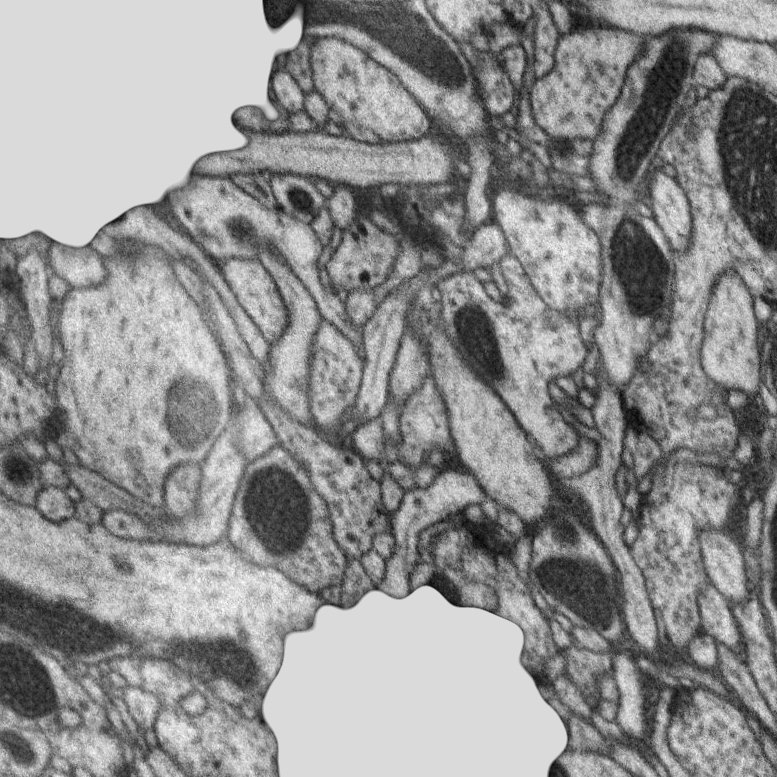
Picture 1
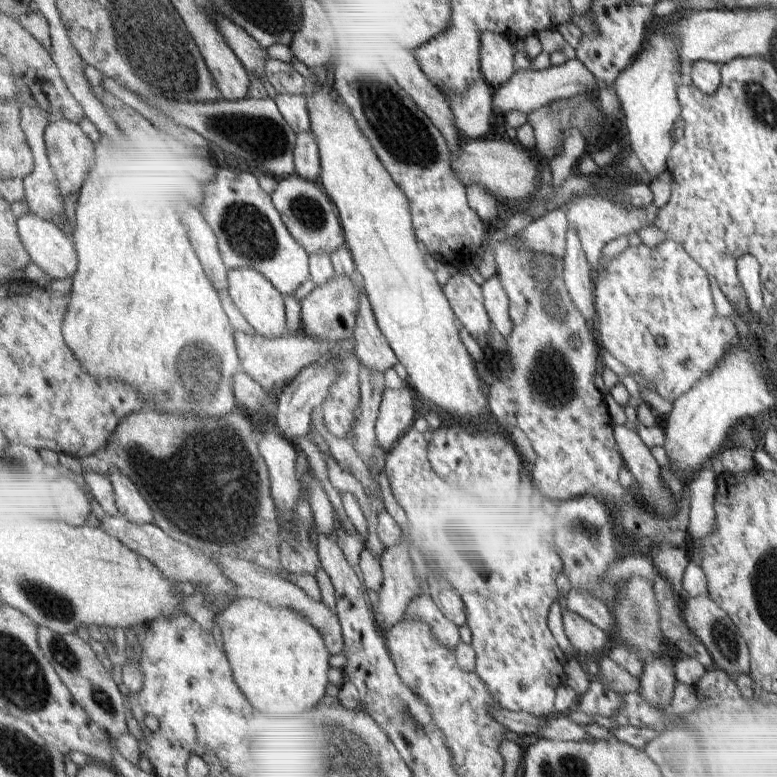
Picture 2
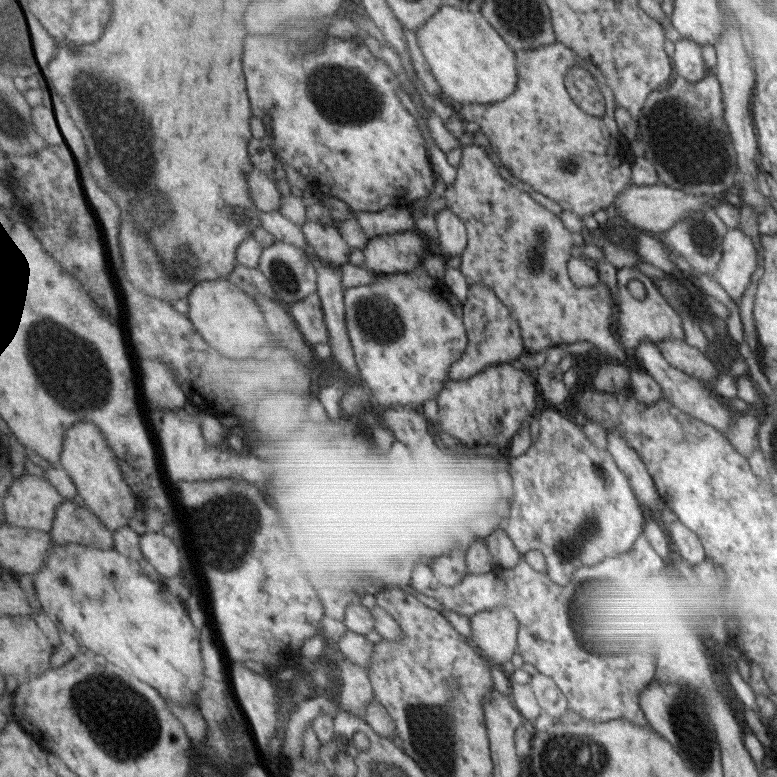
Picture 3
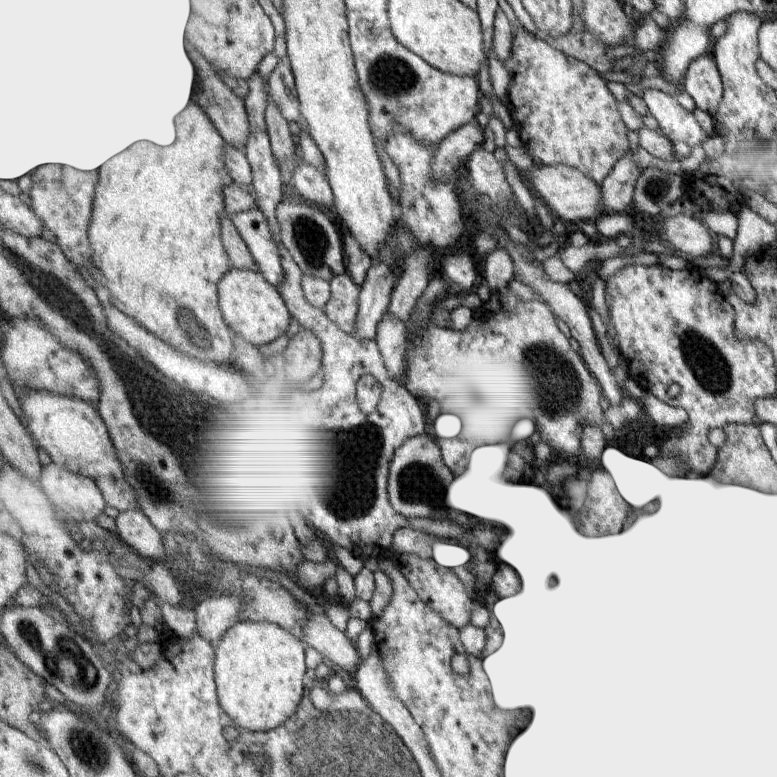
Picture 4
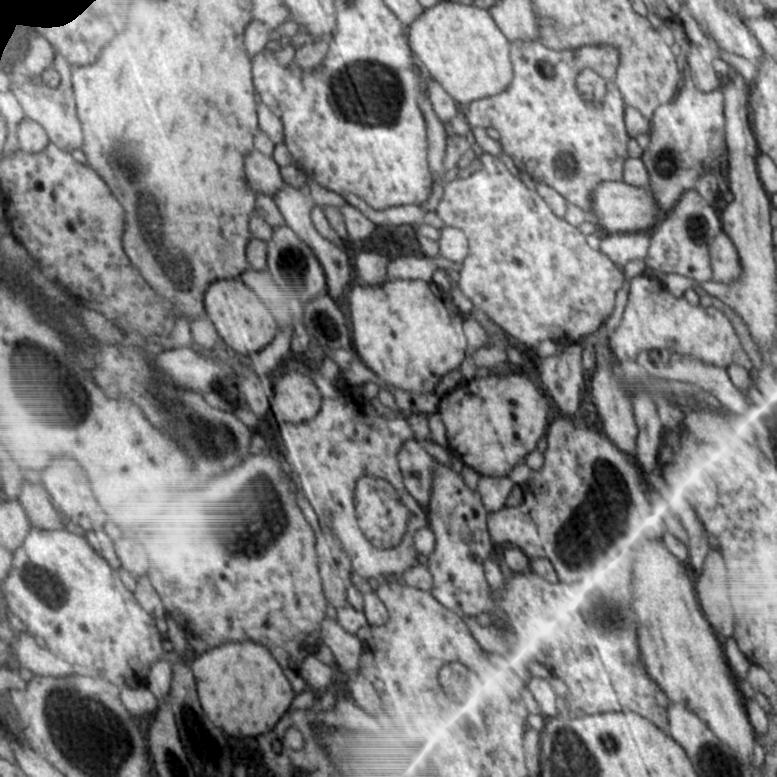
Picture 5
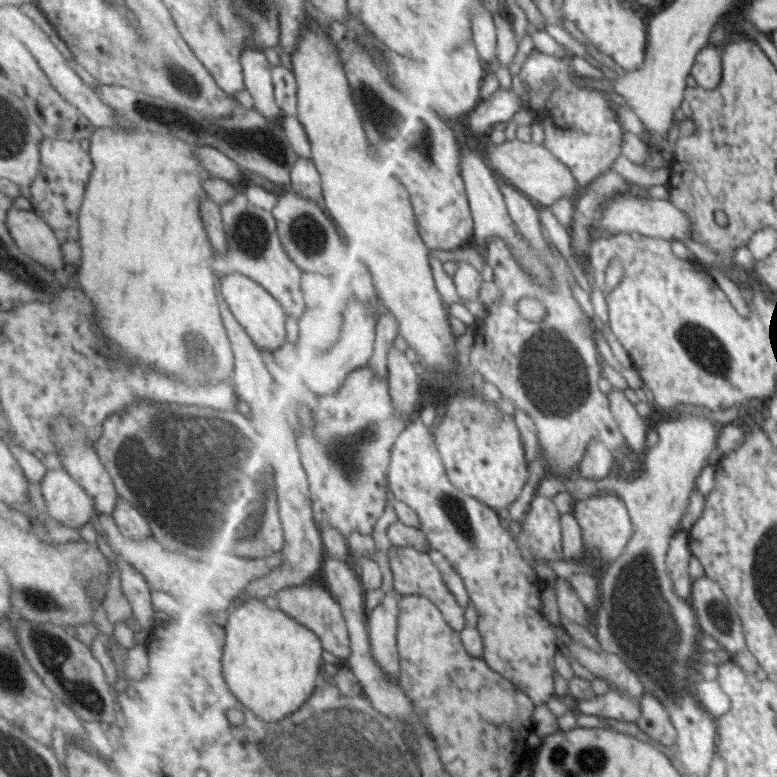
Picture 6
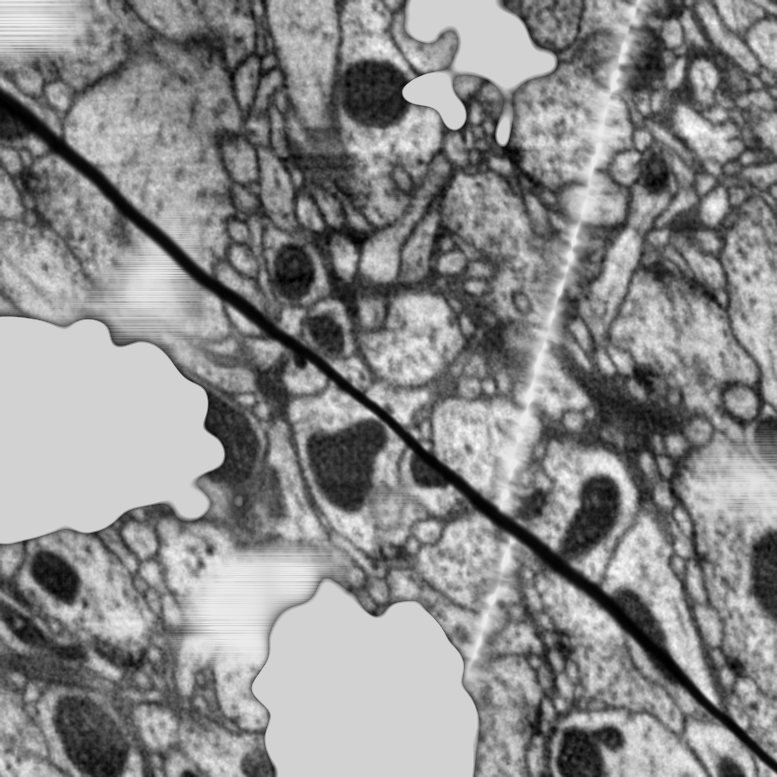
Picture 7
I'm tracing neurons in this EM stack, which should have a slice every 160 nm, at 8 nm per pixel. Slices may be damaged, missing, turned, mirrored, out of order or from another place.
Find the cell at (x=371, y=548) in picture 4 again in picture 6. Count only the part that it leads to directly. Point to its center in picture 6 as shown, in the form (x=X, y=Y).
(x=347, y=456)

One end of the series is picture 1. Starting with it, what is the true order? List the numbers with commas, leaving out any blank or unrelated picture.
1, 2, 6, 4, 7, 5, 3

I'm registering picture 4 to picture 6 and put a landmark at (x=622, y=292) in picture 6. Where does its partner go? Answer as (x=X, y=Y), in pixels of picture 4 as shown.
(x=620, y=298)

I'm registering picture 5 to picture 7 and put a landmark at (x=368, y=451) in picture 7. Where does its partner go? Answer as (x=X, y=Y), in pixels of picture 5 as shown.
(x=358, y=459)

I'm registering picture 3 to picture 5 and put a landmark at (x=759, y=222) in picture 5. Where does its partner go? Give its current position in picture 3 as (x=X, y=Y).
(x=761, y=219)

